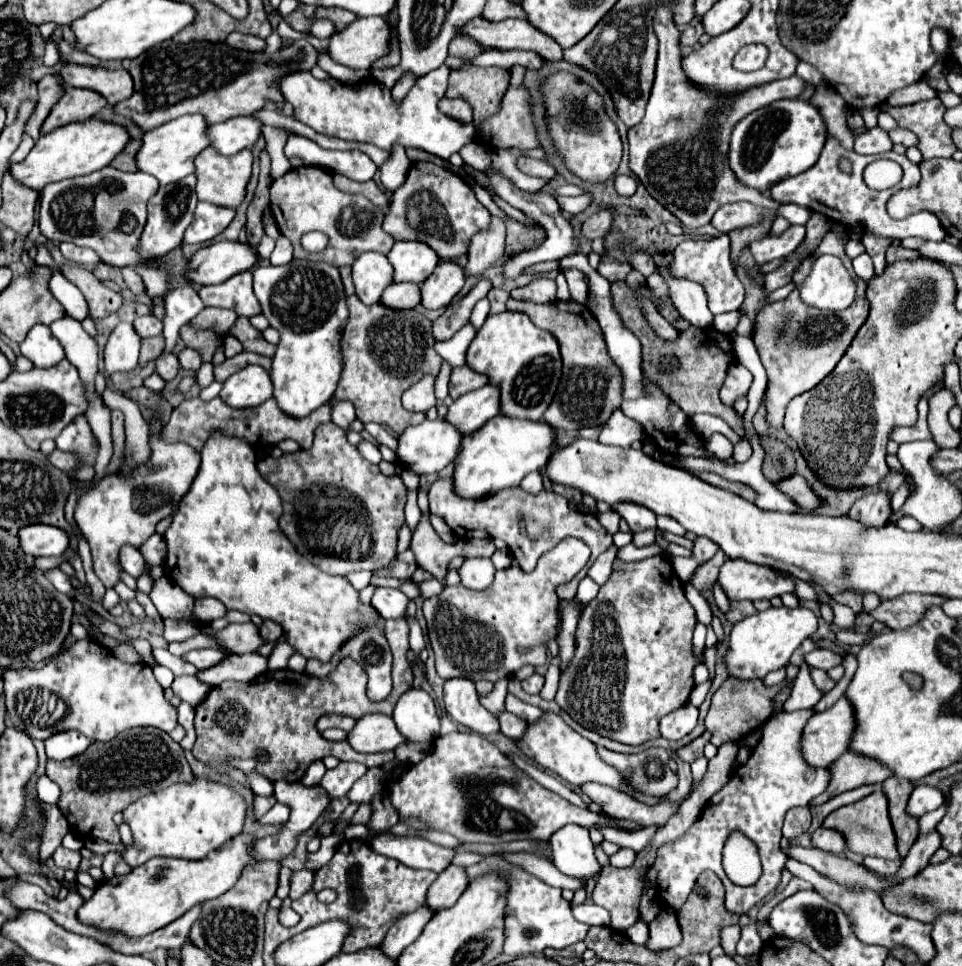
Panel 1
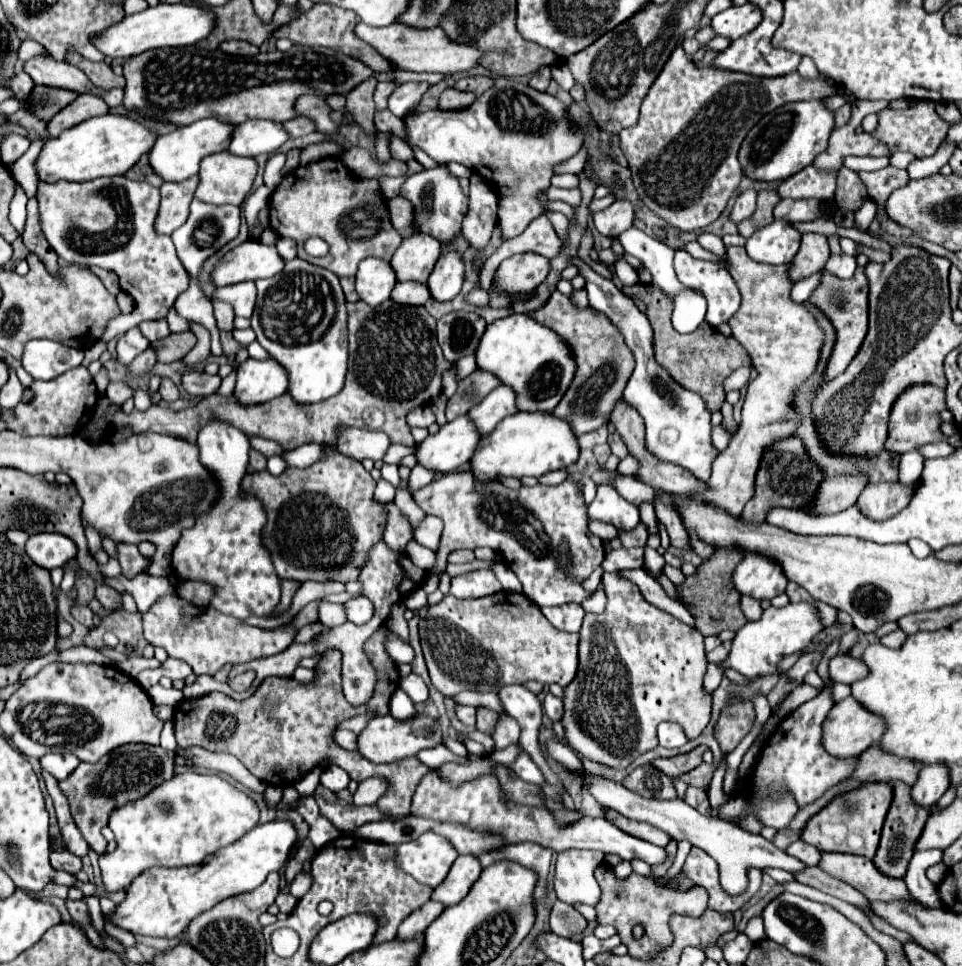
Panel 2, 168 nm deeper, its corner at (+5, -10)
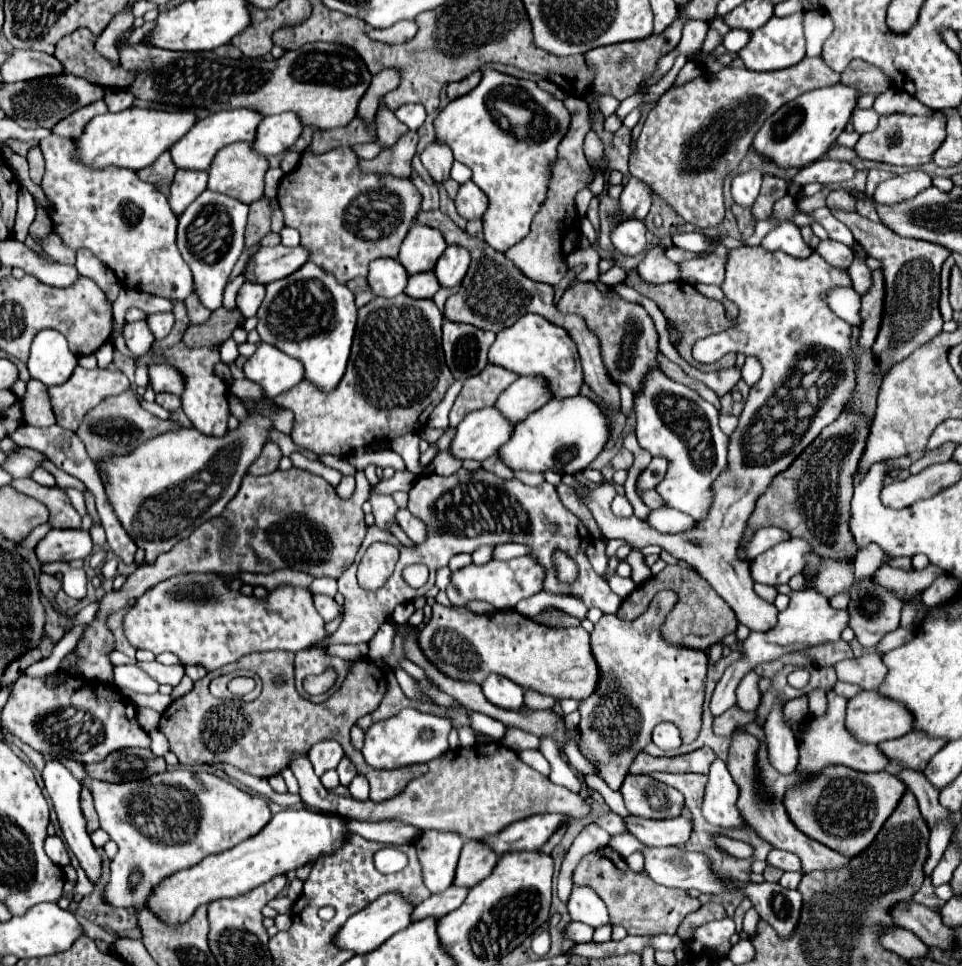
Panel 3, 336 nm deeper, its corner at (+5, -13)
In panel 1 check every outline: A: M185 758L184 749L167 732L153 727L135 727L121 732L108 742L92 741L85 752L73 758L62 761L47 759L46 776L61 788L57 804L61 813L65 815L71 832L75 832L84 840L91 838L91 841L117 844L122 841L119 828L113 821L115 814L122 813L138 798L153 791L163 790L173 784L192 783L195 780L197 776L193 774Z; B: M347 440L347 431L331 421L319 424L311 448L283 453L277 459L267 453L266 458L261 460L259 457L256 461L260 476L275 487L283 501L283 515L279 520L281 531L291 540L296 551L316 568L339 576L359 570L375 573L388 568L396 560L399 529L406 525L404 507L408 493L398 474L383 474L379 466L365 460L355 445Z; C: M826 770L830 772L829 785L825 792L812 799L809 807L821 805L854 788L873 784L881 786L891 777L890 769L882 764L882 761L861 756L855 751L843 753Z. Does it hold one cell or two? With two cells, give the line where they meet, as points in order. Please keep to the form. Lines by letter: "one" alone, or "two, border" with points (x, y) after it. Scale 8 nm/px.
A: one
B: one
C: one

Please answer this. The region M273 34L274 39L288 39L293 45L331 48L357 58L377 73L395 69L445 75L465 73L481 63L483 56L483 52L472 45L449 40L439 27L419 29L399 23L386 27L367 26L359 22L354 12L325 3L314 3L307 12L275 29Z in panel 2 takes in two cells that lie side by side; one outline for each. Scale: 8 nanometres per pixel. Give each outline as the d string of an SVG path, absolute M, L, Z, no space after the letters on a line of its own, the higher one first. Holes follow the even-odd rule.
M314 3L312 8L307 12L291 20L289 24L275 29L273 31L273 37L274 39L288 39L292 41L293 45L331 48L331 50L335 50L341 54L347 54L348 56L357 58L357 60L369 66L373 72L394 71L395 67L393 66L393 62L384 58L377 50L356 36L355 27L358 24L359 19L352 11L333 6L333 4Z
M359 22L355 34L363 42L368 43L384 58L393 62L395 69L412 72L440 72L440 74L457 74L467 72L481 63L483 52L472 45L451 41L439 27L434 29L419 29L407 24L394 23L386 27L367 26Z

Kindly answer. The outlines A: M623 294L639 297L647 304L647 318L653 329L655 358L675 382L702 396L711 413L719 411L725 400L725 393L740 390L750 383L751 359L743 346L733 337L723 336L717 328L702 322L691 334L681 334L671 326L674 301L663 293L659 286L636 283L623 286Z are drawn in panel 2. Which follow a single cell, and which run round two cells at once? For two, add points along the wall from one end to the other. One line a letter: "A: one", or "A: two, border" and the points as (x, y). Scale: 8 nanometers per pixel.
A: two, border (750, 367), (741, 366), (736, 369), (722, 384), (725, 392)

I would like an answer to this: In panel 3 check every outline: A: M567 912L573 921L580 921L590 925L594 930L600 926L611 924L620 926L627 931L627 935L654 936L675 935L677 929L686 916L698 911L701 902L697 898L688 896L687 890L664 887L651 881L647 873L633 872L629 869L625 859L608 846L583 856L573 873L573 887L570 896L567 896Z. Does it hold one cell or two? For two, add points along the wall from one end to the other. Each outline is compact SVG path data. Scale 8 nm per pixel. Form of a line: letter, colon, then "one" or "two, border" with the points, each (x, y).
A: two, border (573, 884), (587, 884), (600, 897), (607, 910), (610, 923)

